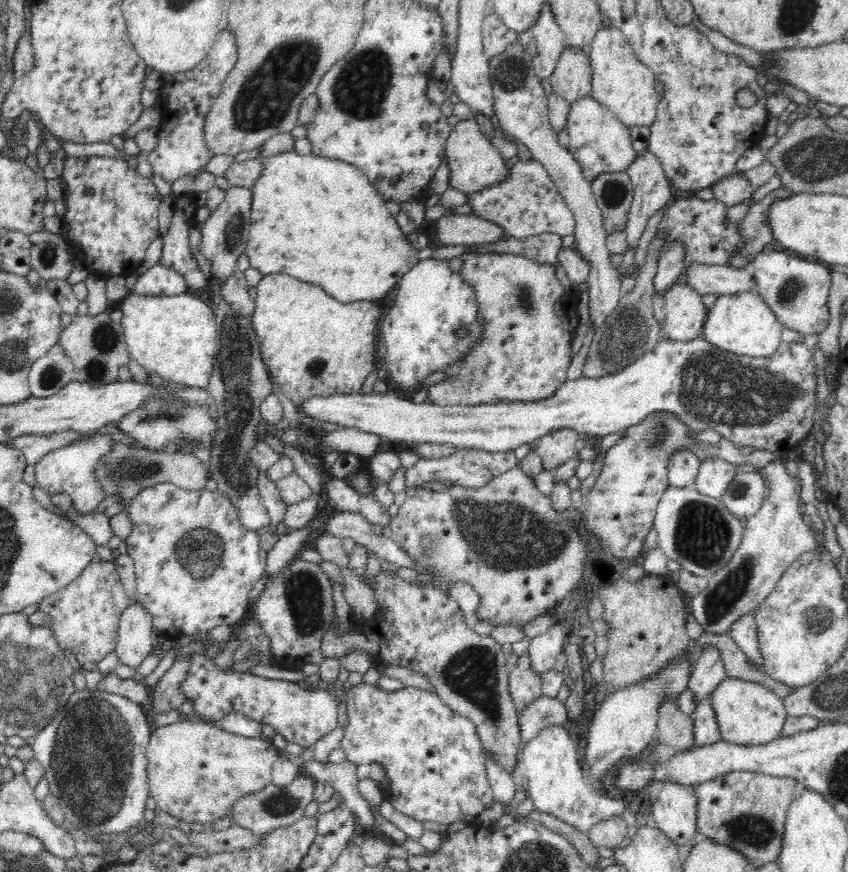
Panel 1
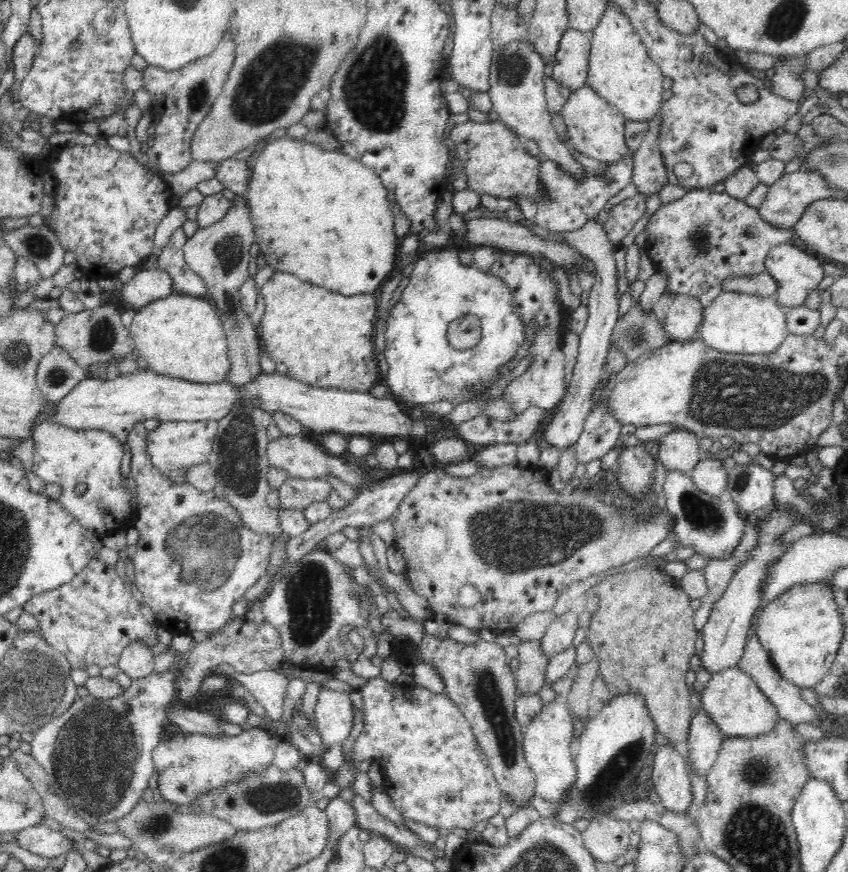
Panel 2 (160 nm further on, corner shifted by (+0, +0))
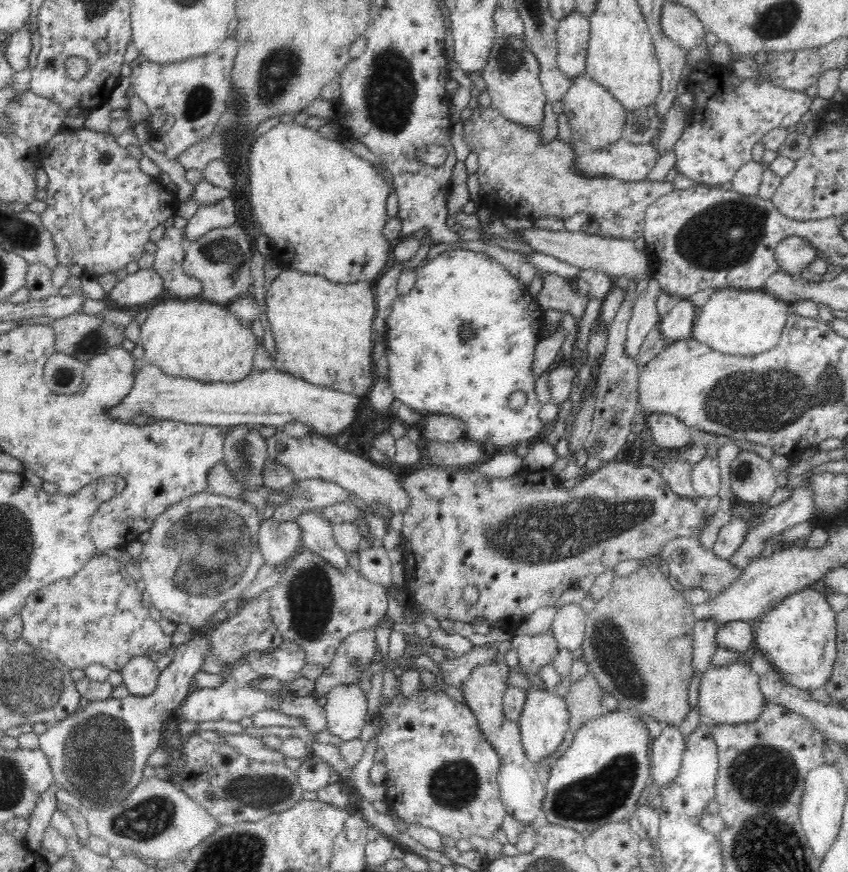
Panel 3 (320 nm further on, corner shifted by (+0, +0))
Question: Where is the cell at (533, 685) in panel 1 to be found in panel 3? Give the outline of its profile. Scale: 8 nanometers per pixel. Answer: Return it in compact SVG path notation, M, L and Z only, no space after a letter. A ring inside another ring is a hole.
M551 630L538 635L513 633L511 647L518 653L519 667L527 676L537 676L547 664L551 664L558 653L558 641Z

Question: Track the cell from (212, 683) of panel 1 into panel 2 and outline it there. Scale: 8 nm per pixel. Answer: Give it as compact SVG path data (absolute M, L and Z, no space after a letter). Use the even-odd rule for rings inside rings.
M322 689L314 710L317 731L326 746L342 743L354 726L353 703L346 692Z

